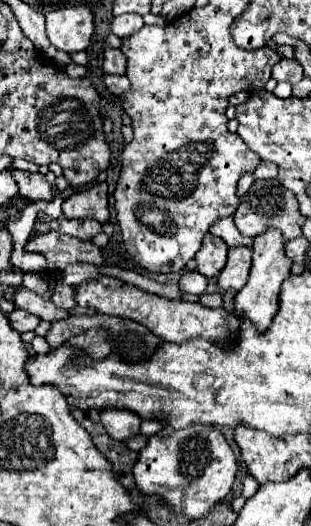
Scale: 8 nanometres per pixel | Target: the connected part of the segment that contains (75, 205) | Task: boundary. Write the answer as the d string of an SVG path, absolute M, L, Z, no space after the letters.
M106 182L93 184L89 190L73 192L63 202L63 214L67 218L93 218L105 224L109 220L108 186Z

